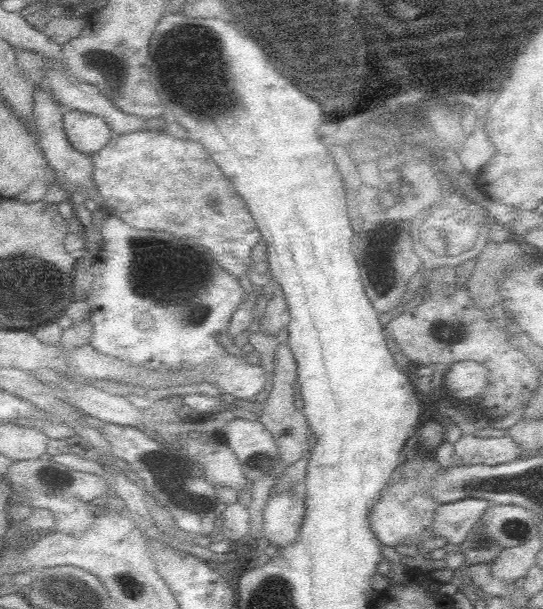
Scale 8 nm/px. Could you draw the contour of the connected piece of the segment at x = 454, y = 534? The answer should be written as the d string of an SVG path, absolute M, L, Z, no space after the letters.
M466 498L438 504L431 521L433 535L444 537L448 544L460 545L470 529L481 521L487 503L485 499Z

